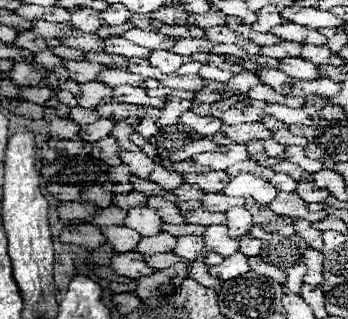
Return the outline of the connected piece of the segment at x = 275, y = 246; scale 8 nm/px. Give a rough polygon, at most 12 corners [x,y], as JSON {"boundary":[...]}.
{"boundary":[[259,226],[248,234],[263,242],[261,258],[277,266],[301,262],[301,236],[269,234]]}

